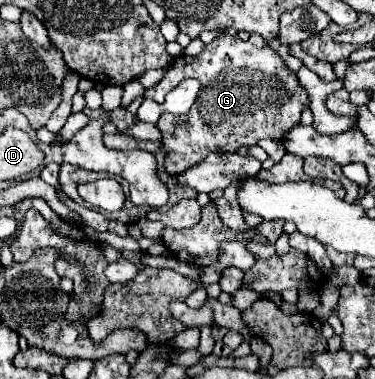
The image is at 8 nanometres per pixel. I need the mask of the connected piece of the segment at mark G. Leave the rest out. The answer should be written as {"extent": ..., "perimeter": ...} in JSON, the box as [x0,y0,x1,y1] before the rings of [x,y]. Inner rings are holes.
{"extent":[144,34,308,176],"perimeter":[[[252,34],[246,42],[238,36],[218,36],[206,44],[202,54],[178,56],[168,66],[164,78],[144,92],[144,98],[164,104],[164,96],[184,78],[196,78],[202,84],[194,106],[186,116],[164,112],[156,122],[162,132],[162,148],[166,150],[164,170],[172,176],[198,164],[218,146],[236,152],[242,146],[258,144],[262,138],[280,142],[284,132],[300,122],[300,110],[308,106],[308,96],[296,74],[288,70],[278,52],[258,34]]]}

